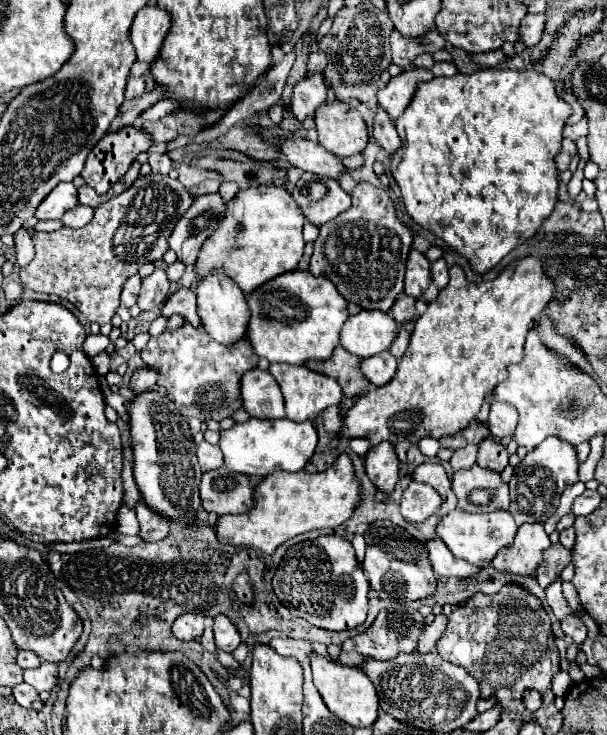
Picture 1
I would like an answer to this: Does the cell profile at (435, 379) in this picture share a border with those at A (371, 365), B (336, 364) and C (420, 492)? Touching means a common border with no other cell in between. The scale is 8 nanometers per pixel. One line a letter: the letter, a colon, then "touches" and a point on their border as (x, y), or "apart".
A: touches (392, 377)
B: touches (360, 395)
C: apart

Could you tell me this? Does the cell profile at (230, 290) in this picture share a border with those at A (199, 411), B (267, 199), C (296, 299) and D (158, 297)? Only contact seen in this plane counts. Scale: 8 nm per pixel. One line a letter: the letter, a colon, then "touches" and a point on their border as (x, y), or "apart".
A: touches (218, 341)
B: touches (227, 277)
C: touches (250, 316)
D: apart

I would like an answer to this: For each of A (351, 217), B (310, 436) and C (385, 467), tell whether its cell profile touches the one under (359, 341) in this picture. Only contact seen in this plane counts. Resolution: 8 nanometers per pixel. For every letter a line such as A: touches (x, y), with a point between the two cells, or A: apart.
A: touches (375, 310)
B: apart
C: apart

